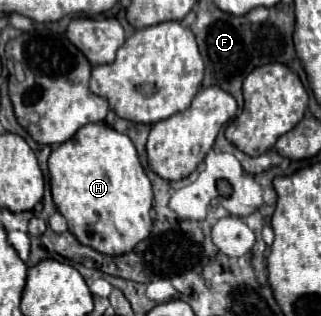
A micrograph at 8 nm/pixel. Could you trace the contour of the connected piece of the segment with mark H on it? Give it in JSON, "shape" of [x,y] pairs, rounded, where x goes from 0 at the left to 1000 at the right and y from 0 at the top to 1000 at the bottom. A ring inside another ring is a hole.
{"shape":[[[277,389],[252,402],[215,446],[178,459],[153,491],[153,560],[159,617],[178,668],[202,687],[215,731],[240,750],[252,775],[277,775],[327,807],[402,801],[433,763],[445,763],[477,718],[470,699],[470,573],[458,566],[427,472],[408,440],[327,389]]]}

